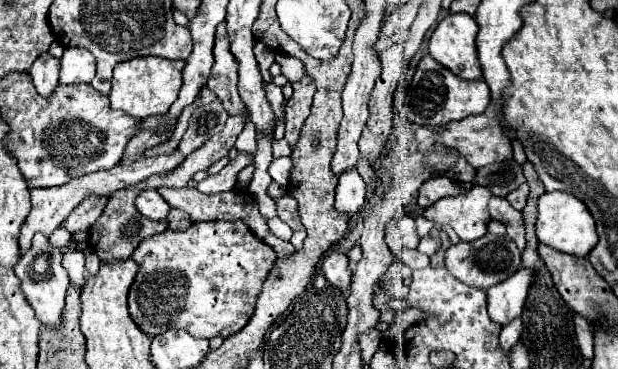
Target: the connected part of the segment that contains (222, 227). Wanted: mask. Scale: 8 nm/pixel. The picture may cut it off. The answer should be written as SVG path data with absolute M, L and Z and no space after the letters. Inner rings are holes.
M203 221L191 223L187 231L163 231L147 237L131 259L139 265L135 283L129 289L129 315L137 327L149 337L161 335L167 329L185 329L195 337L229 337L241 331L255 311L261 285L271 271L277 255L259 237L247 229L243 221Z

